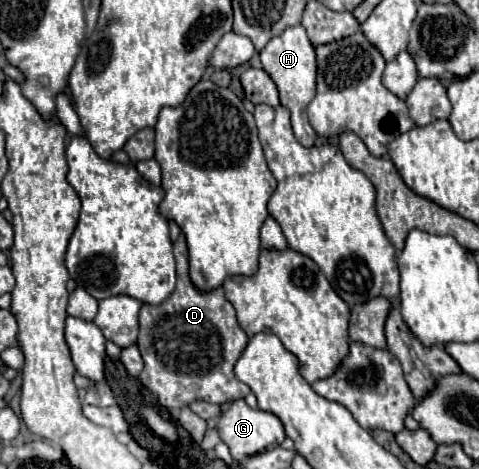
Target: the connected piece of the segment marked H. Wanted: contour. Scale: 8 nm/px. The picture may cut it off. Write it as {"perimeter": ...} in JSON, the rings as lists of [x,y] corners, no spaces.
{"perimeter":[[[293,26],[287,28],[281,36],[275,36],[269,40],[269,44],[261,50],[261,62],[263,70],[271,76],[279,90],[279,100],[281,106],[285,106],[291,112],[291,126],[293,134],[299,140],[299,144],[311,148],[317,140],[315,130],[311,128],[307,120],[307,104],[315,96],[315,72],[317,72],[317,62],[315,62],[315,48],[311,46],[307,32],[303,26]]]}

